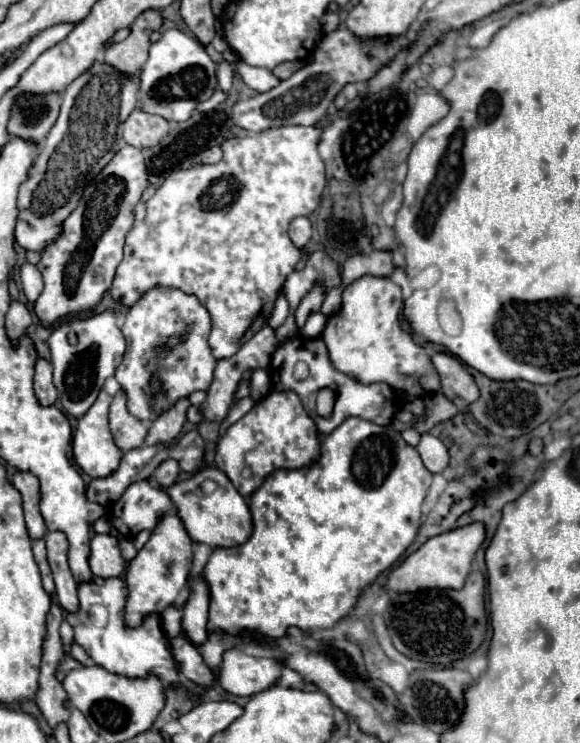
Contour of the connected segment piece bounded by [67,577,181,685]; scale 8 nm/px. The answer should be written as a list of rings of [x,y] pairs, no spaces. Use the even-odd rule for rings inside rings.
[[[121,577],[107,579],[105,585],[95,585],[95,583],[81,583],[79,585],[79,611],[69,613],[67,621],[75,629],[75,643],[79,643],[87,655],[101,667],[105,667],[111,673],[125,675],[131,679],[147,679],[149,675],[161,679],[167,685],[179,685],[179,671],[177,663],[169,651],[169,641],[167,635],[161,627],[161,619],[155,613],[149,613],[139,627],[129,627],[125,623],[125,603],[127,603],[127,587]],[[91,605],[105,605],[109,611],[109,621],[105,627],[95,627],[89,621],[89,607]]]

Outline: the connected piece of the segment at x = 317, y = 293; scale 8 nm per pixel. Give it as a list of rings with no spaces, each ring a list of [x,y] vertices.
[[[315,283],[315,287],[303,297],[301,305],[295,309],[295,319],[297,319],[297,327],[301,329],[307,321],[307,317],[313,313],[313,311],[319,311],[321,309],[321,303],[325,299],[327,291],[323,287],[323,283]]]

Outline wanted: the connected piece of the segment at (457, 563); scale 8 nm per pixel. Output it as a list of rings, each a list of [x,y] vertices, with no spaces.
[[[471,523],[459,529],[441,533],[437,537],[431,537],[415,553],[411,553],[397,569],[391,571],[385,587],[397,593],[411,593],[417,589],[461,589],[471,569],[471,561],[477,549],[483,545],[483,541],[485,541],[483,523]]]

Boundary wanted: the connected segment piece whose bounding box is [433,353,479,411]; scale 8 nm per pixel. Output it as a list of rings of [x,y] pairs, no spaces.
[[[435,353],[433,365],[441,377],[443,395],[459,411],[465,411],[473,401],[479,399],[479,389],[459,359],[449,353]]]

